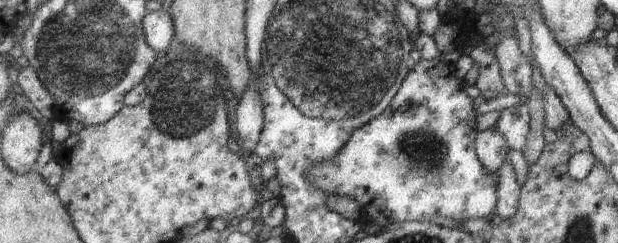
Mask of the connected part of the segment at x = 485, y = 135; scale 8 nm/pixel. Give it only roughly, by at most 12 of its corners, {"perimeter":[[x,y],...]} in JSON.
{"perimeter":[[497,124],[478,131],[477,153],[487,170],[500,171],[510,147]]}

